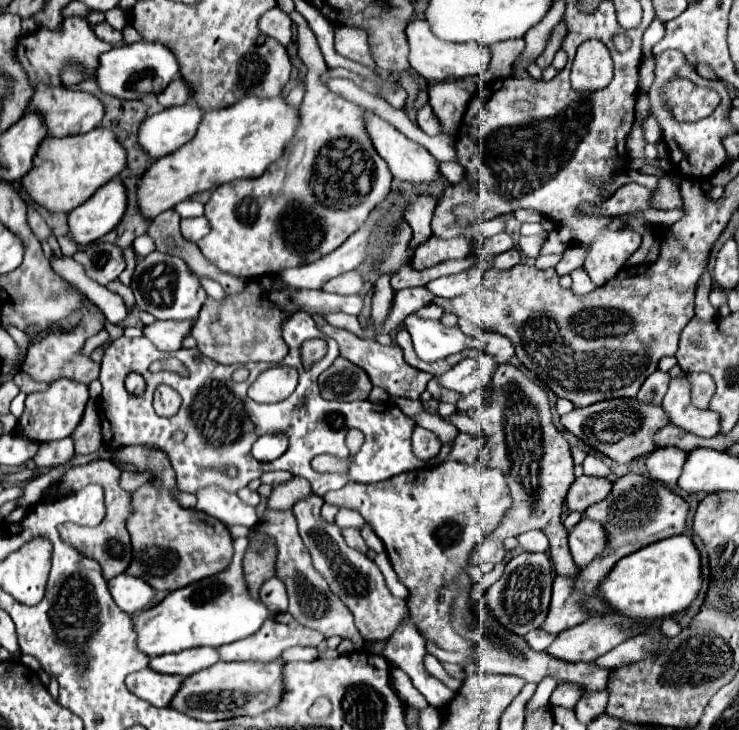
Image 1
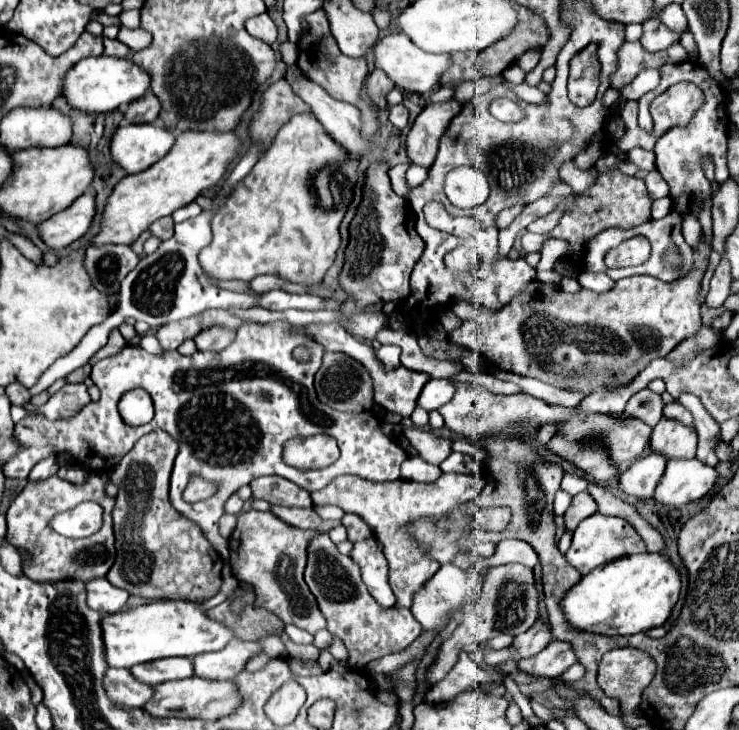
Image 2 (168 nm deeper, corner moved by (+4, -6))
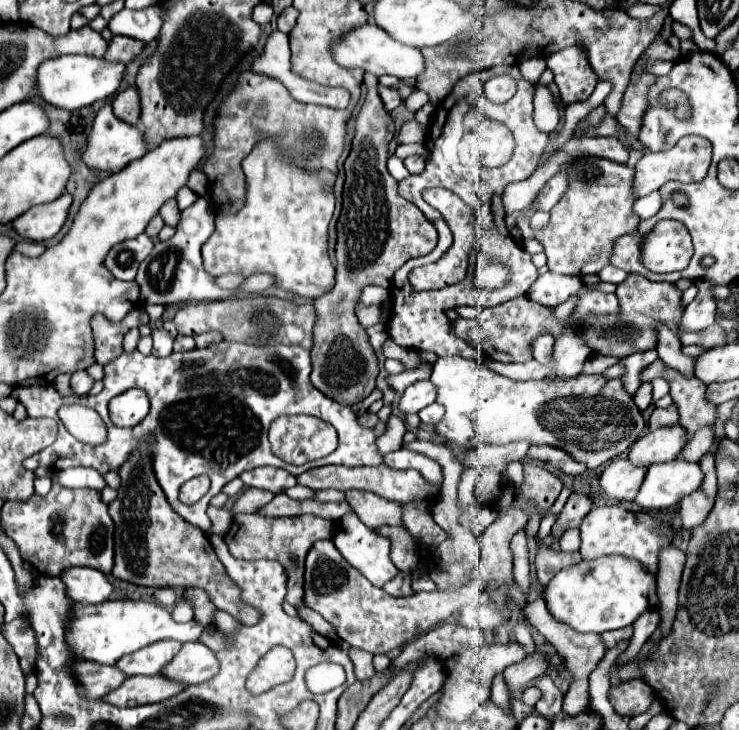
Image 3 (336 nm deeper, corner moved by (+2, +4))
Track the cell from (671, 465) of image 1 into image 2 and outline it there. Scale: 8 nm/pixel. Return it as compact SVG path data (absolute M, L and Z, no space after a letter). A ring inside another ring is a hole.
M648 454L636 460L626 472L620 474L620 490L628 496L648 500L654 496L654 486L658 486L662 472L666 470L666 458L662 454Z

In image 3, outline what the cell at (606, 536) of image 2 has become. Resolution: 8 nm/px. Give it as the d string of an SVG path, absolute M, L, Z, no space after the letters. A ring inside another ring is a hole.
M604 504L604 506L594 506L592 512L584 518L580 526L580 536L582 536L580 554L584 560L618 554L630 560L638 560L640 564L644 564L644 568L648 568L648 572L656 574L660 548L666 548L668 544L672 544L672 540L676 538L676 528L670 522L662 522L658 518L654 520L654 516L646 512L628 512L618 504ZM660 526L668 526L670 534L660 534L658 530Z

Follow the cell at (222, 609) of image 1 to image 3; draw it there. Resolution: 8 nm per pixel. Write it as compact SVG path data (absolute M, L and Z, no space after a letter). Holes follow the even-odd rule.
M108 600L108 602L100 602L100 604L72 604L72 620L68 620L68 648L72 648L76 652L76 656L80 656L80 660L92 660L98 664L106 664L112 666L116 664L118 658L122 658L124 654L132 654L152 642L158 640L178 640L178 642L194 642L198 640L198 636L202 634L202 626L196 620L190 620L186 624L176 624L172 620L170 610L166 610L164 606L156 604L156 602L146 602L146 600Z

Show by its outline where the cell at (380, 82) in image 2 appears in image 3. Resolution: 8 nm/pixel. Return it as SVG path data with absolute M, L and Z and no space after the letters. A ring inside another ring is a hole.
M364 74L364 84L368 86L368 94L356 118L350 154L344 160L346 182L342 192L342 214L336 226L336 286L332 292L314 302L318 320L314 328L314 346L310 350L310 382L322 394L344 406L364 400L374 390L378 376L378 358L368 342L366 328L354 314L362 288L368 284L388 288L394 272L404 262L432 252L438 242L434 224L428 222L414 204L398 196L398 182L386 170L388 142L396 134L394 120L384 110L376 92L378 78Z

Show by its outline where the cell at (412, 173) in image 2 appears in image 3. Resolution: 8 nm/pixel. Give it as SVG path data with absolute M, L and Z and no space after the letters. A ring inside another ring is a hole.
M388 156L388 162L386 162L386 166L388 166L388 172L396 178L396 180L404 180L404 178L408 178L410 176L410 172L406 170L406 166L404 166L404 162L398 158L398 156Z

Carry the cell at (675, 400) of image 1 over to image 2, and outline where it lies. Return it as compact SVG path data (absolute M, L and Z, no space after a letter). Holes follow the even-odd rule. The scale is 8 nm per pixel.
M662 416L662 420L654 426L650 450L666 458L694 458L696 444L698 434L692 426Z

